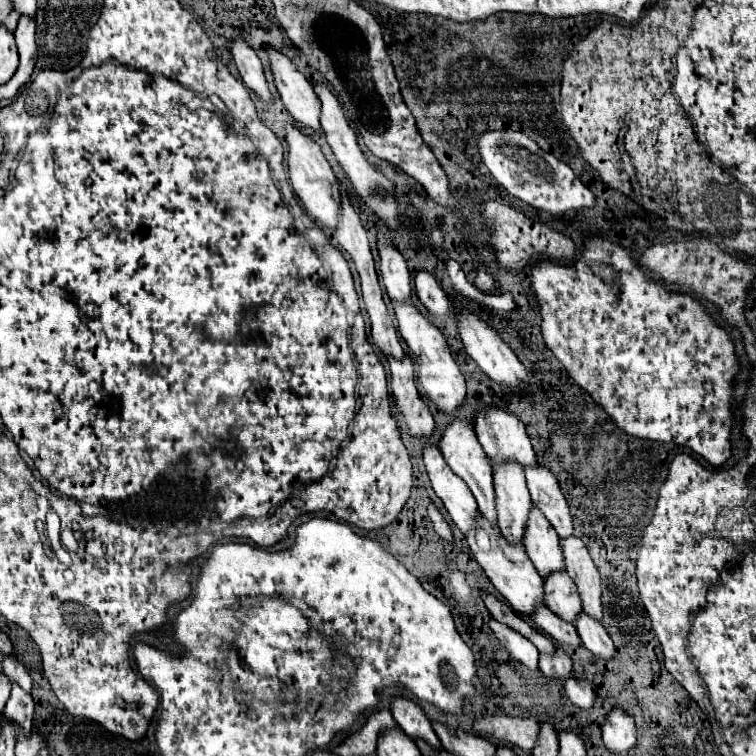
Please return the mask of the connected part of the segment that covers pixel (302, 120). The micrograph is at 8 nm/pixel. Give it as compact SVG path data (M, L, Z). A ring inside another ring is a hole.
M267 47L267 53L275 75L275 87L285 109L301 127L311 129L317 135L325 135L321 129L321 105L319 97L313 91L313 85L295 69L291 59L271 47Z

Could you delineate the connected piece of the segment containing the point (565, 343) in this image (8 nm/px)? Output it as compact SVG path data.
M593 239L573 265L539 263L533 267L531 285L541 307L541 333L547 347L563 363L573 381L607 409L613 423L629 435L675 441L699 453L713 467L731 457L731 381L737 359L731 337L689 295L679 295L655 285L623 247Z

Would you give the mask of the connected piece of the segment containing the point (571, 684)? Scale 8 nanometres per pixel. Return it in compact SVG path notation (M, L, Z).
M567 679L565 681L565 697L583 711L589 711L595 705L595 689L593 683L581 679Z

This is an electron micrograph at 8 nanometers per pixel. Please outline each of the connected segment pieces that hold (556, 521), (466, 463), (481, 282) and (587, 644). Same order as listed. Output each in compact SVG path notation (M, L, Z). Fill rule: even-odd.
M541 465L539 469L525 469L525 475L527 475L527 487L531 491L531 499L537 505L537 509L555 527L561 539L571 537L573 519L569 515L569 505L559 489L555 475Z
M455 419L451 425L447 425L447 429L443 431L443 437L441 437L441 453L447 461L447 465L453 469L453 473L457 473L465 483L467 487L471 489L473 497L477 499L477 505L479 505L479 511L481 515L493 525L495 531L499 531L499 525L497 525L497 511L495 511L495 489L493 489L493 471L491 471L491 465L487 461L487 455L483 453L477 437L475 437L475 431L473 427L467 423L467 421L459 421Z
M479 267L479 277L475 279L475 285L477 285L481 291L485 291L485 293L489 293L491 289L497 287L497 283L495 283L487 273L485 273L483 267Z
M587 615L581 617L581 621L575 625L579 635L581 635L581 641L583 641L583 647L589 649L591 653L595 653L599 659L607 661L615 655L615 647L613 647L613 641L609 637L609 633L605 631L603 625L599 625L597 621L591 621Z

